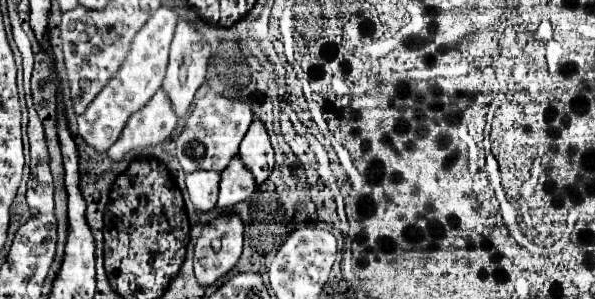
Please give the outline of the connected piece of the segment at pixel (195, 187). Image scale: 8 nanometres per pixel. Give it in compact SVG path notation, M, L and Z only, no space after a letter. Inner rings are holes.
M197 170L187 174L187 190L189 196L193 200L193 204L197 206L197 210L207 212L211 208L215 208L217 204L217 192L219 192L219 176L217 172L209 170Z

